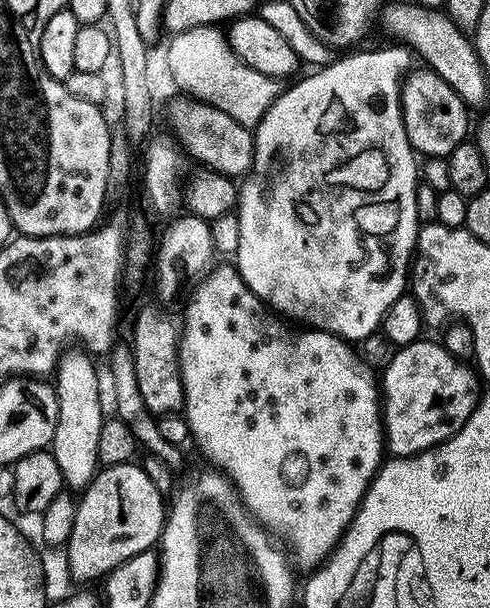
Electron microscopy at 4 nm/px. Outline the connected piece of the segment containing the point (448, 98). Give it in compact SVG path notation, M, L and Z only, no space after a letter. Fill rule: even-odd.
M417 69L405 76L401 84L401 112L409 143L418 156L447 157L460 143L466 142L468 135L465 134L471 131L470 108L443 77L428 69Z

